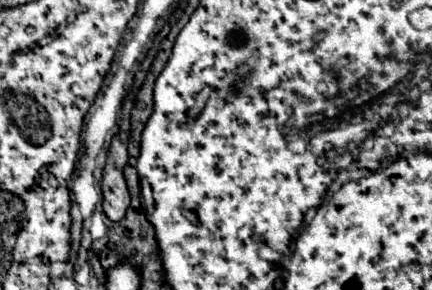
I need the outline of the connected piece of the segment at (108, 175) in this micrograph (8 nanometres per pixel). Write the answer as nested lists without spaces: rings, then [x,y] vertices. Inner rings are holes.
[[[118,137],[112,141],[112,147],[108,151],[108,163],[104,167],[102,177],[102,207],[110,221],[122,221],[126,209],[130,207],[130,193],[124,179],[124,165],[128,163],[126,143],[118,141]]]

